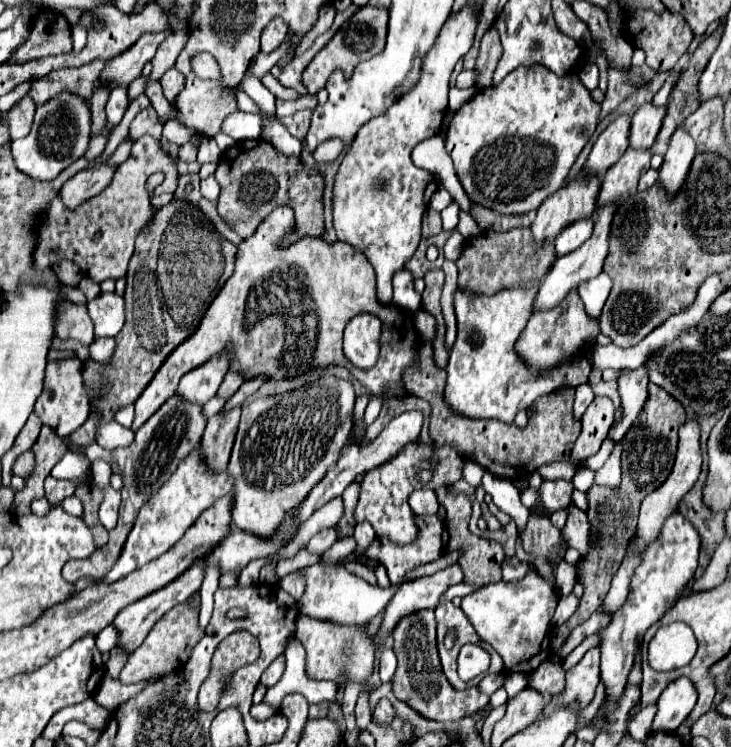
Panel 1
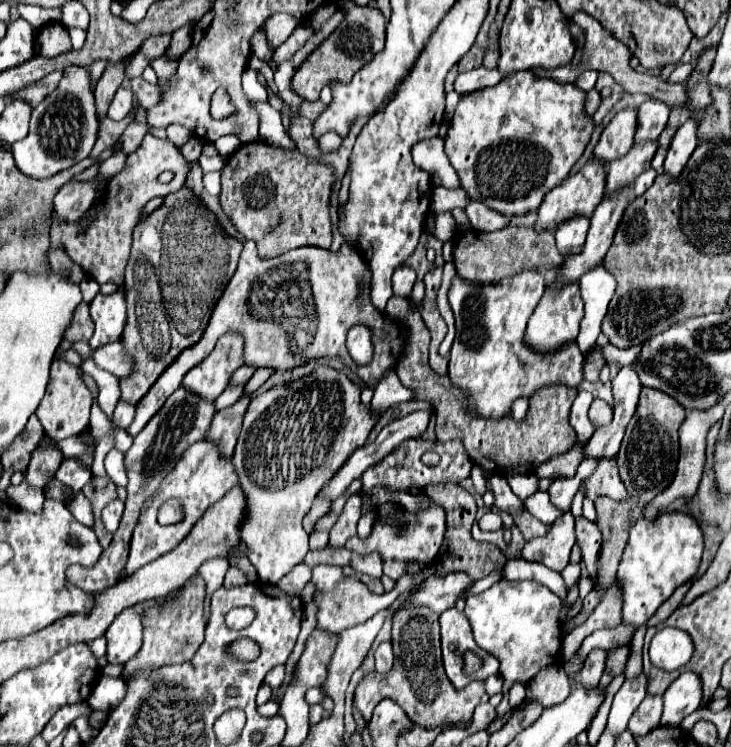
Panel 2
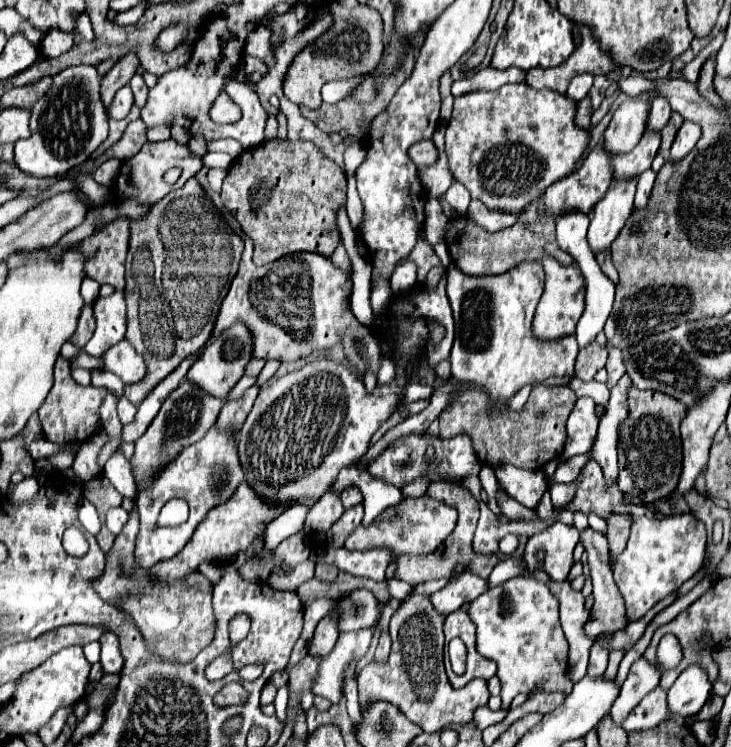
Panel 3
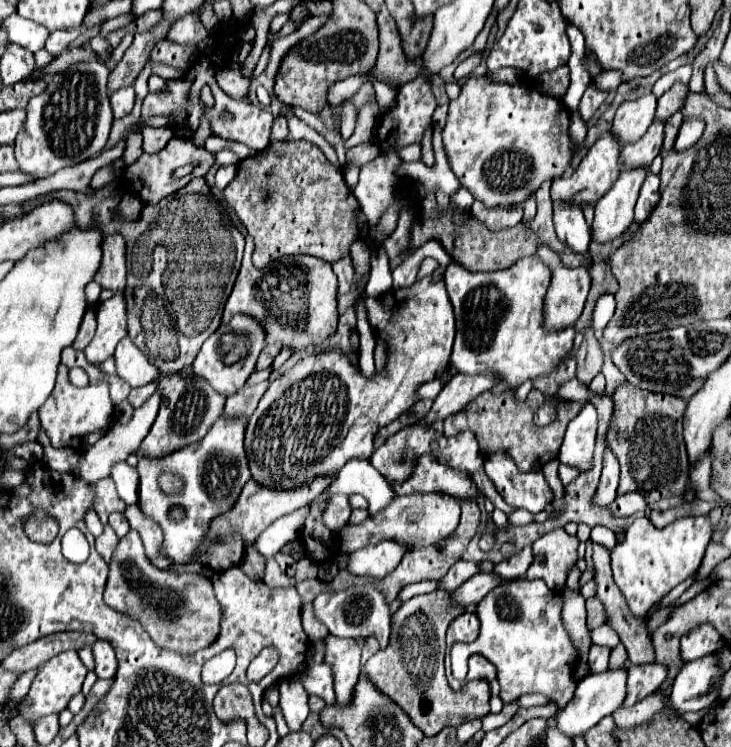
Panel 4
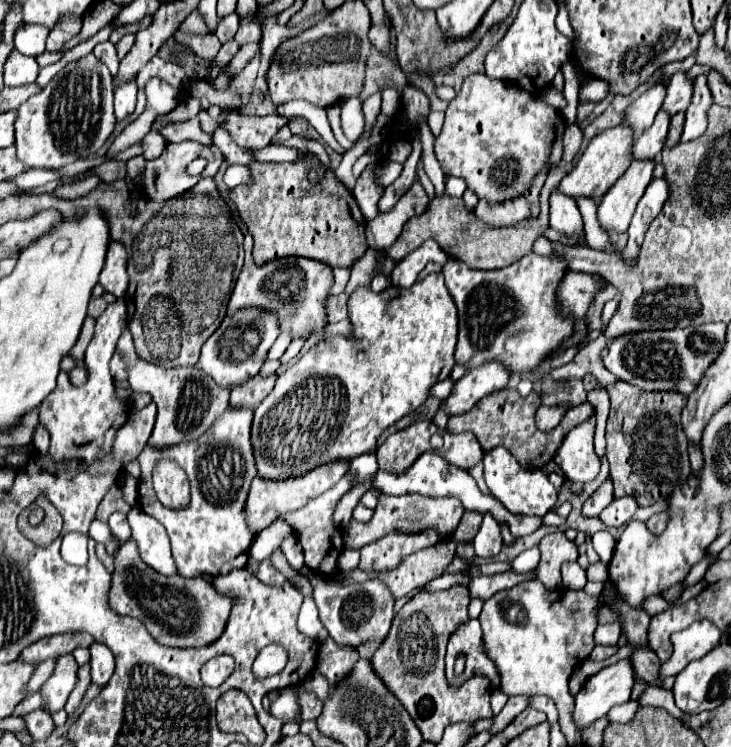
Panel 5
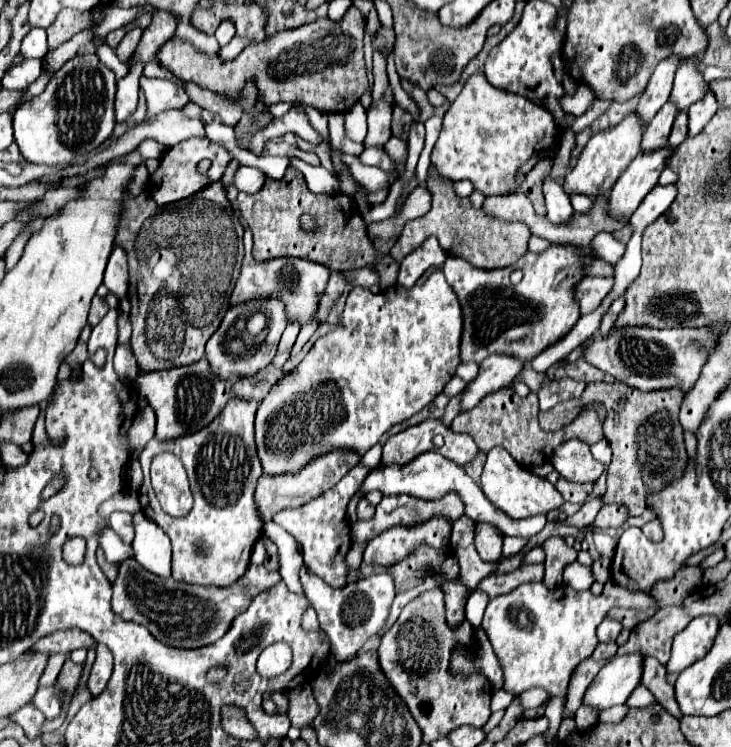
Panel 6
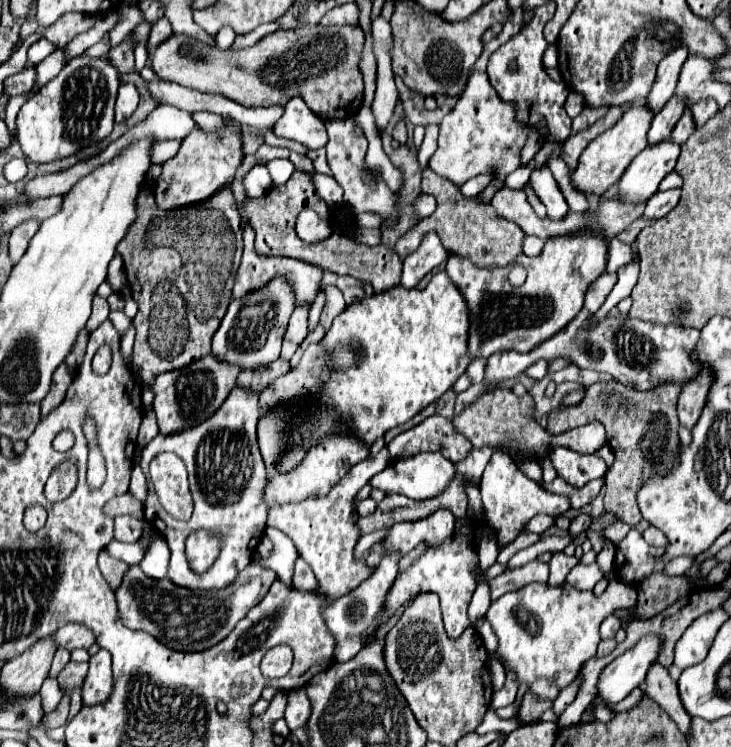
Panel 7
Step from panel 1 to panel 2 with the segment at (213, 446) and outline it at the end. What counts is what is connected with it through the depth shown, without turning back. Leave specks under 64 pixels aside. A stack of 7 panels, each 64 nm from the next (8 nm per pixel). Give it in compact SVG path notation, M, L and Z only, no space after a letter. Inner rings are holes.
M248 396L240 398L236 404L220 410L214 414L210 430L206 434L206 438L210 442L214 442L220 450L220 454L228 460L232 458L238 434L240 434L240 424L242 424L242 416L244 416L244 408L248 406Z

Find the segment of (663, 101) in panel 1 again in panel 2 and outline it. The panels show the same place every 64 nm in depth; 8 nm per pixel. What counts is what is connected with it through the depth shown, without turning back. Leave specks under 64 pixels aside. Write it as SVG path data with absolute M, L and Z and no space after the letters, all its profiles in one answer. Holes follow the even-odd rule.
M680 64L680 66L676 66L676 70L670 74L668 82L670 82L670 80L672 80L674 84L684 82L684 80L688 78L688 72L692 72L692 64Z

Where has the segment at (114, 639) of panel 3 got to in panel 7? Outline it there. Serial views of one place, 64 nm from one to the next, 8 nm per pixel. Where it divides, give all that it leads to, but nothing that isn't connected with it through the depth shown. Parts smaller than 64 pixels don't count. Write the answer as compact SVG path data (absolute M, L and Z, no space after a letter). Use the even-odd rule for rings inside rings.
M100 648L96 656L90 658L90 670L82 686L82 702L86 706L106 700L112 692L112 656L108 650Z

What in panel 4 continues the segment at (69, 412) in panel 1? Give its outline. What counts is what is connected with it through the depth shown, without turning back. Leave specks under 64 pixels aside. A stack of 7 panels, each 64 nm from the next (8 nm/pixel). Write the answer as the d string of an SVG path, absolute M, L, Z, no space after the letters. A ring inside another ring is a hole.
M64 364L58 366L56 386L54 386L50 398L38 410L42 430L48 434L52 446L56 446L56 448L70 446L78 452L82 452L84 448L94 444L100 436L104 436L104 430L108 430L108 414L112 414L112 412L114 412L114 404L110 400L108 386L98 384L98 386L78 388L70 382L68 368Z

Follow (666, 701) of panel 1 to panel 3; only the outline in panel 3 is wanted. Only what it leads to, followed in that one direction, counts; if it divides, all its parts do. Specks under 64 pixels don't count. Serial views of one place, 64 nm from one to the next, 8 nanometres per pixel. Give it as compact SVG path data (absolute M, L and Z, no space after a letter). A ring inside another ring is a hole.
M688 666L668 690L668 710L676 716L692 716L702 710L706 700L712 694L712 686L708 684L708 676L700 666Z

